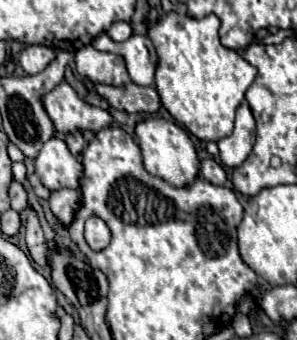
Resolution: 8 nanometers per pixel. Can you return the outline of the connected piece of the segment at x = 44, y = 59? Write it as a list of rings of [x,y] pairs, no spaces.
[[[28,45],[20,51],[20,65],[28,75],[44,71],[56,59],[56,51],[44,45]]]

